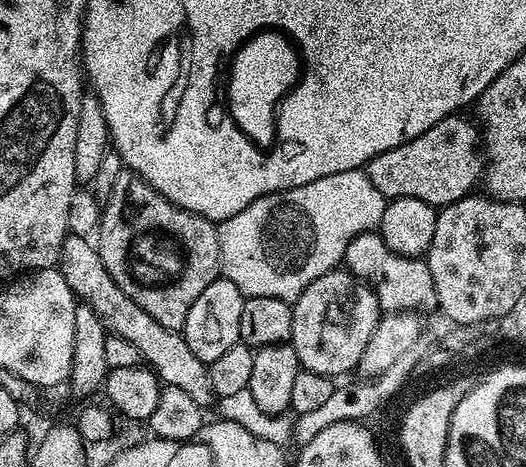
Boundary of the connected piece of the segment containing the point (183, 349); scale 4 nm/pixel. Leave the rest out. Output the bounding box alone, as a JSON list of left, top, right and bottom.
[60,234,215,407]

